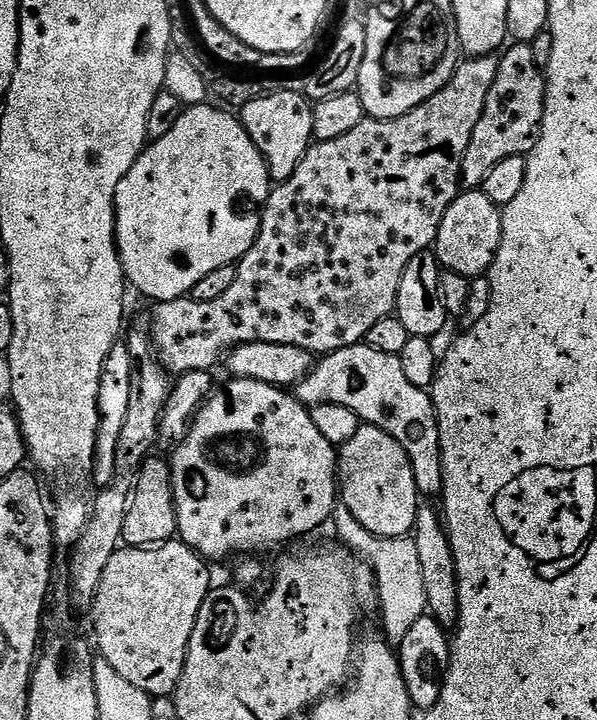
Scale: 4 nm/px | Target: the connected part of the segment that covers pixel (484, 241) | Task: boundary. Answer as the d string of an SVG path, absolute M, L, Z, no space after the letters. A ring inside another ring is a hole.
M464 190L456 197L442 218L434 251L441 269L469 278L483 276L498 254L502 242L502 208L490 202L482 190Z

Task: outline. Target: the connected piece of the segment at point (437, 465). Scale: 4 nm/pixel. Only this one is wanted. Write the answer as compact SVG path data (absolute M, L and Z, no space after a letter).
M361 342L337 352L329 352L321 360L324 361L321 364L319 361L311 374L296 385L296 399L305 406L326 402L347 406L360 416L363 423L386 430L386 434L390 434L390 438L394 438L402 450L406 450L421 497L439 497L444 490L444 471L438 418L431 395L406 378L399 356L382 354L382 350L374 350L367 342Z

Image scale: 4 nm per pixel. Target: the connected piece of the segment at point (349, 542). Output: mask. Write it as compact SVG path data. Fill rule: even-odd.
M343 502L337 503L330 524L331 527L336 527L336 532L340 535L339 543L372 567L376 579L380 620L384 623L383 635L389 644L399 646L402 638L406 638L406 633L410 631L410 626L414 626L414 622L418 622L418 618L428 612L426 586L422 583L422 565L415 539L408 536L382 538L366 530L366 526L362 526L362 522L358 522L358 518L350 514Z

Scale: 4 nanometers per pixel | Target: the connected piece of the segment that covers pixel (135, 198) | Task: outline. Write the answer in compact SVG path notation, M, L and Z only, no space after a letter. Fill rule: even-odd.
M212 102L193 104L185 107L182 118L174 122L174 126L168 133L162 134L162 138L151 141L145 147L143 154L130 166L130 174L118 182L116 191L116 248L120 251L120 261L124 267L124 279L129 285L132 284L144 296L149 296L152 302L167 302L170 300L183 300L206 278L213 270L231 264L239 265L240 259L254 246L254 242L260 233L260 217L264 211L264 203L272 192L274 181L268 172L268 162L264 155L254 146L250 134L246 134L243 122L239 115L225 110Z

